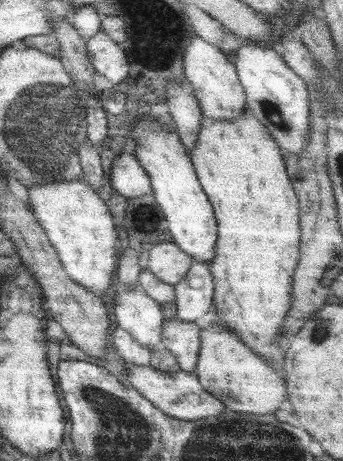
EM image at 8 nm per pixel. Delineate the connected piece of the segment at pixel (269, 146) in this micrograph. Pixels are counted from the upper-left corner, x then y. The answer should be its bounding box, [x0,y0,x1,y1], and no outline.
[190,111,298,373]

